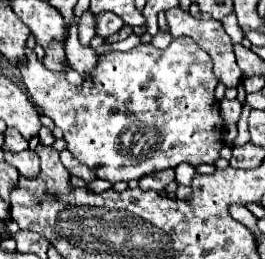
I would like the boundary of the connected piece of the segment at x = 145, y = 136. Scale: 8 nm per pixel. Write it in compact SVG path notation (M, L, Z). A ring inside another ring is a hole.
M176 38L166 50L158 50L152 44L140 44L130 52L106 52L98 58L96 68L80 86L62 80L62 72L46 70L30 48L26 48L26 62L20 62L18 68L34 104L64 130L66 148L72 156L90 166L102 180L112 184L120 180L140 180L146 174L176 168L182 162L198 166L214 164L218 158L224 128L220 104L214 96L218 78L212 72L210 56L200 50L192 38Z

